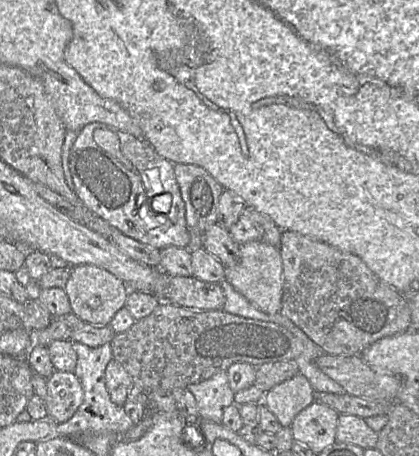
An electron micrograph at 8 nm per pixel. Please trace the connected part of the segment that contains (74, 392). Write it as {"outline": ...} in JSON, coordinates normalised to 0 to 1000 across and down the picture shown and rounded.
{"outline":[[[131,814],[115,831],[112,914],[136,930],[177,912],[200,879],[200,853],[177,816]]]}

